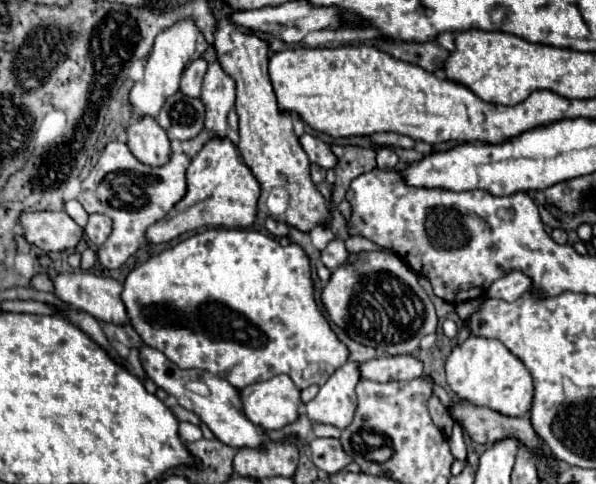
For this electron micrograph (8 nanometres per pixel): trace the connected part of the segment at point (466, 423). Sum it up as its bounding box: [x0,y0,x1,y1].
[447,401,543,453]

